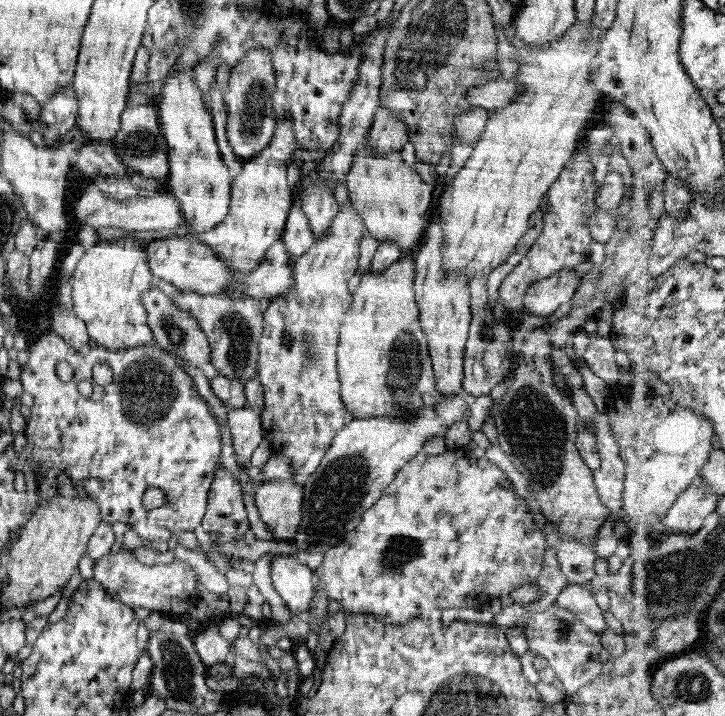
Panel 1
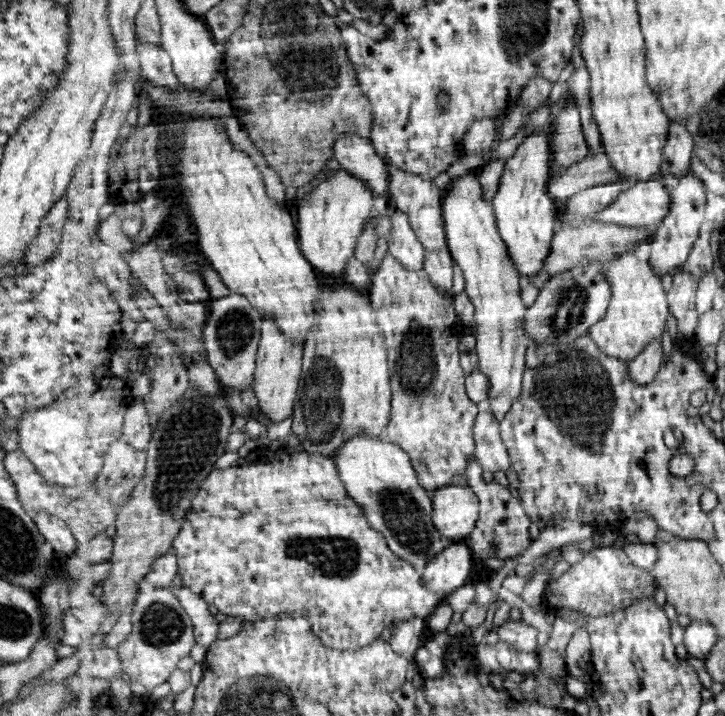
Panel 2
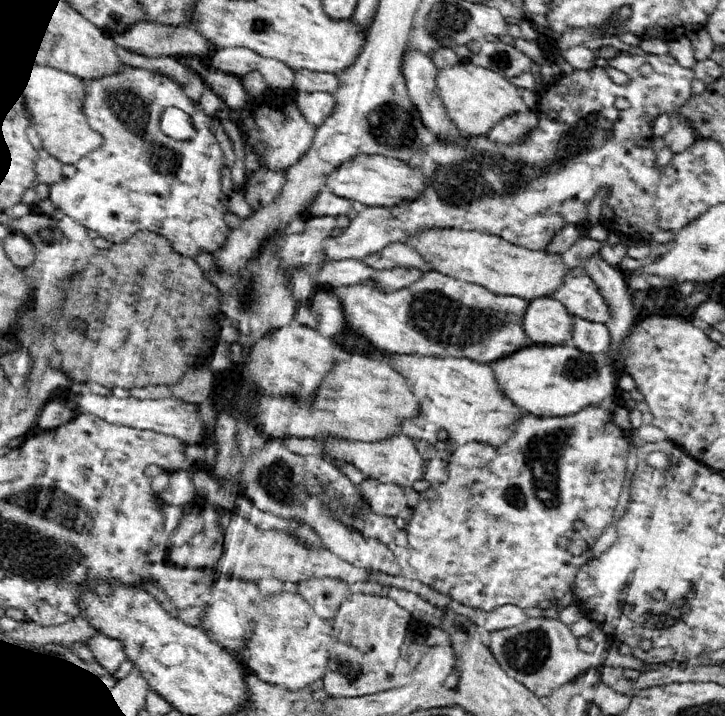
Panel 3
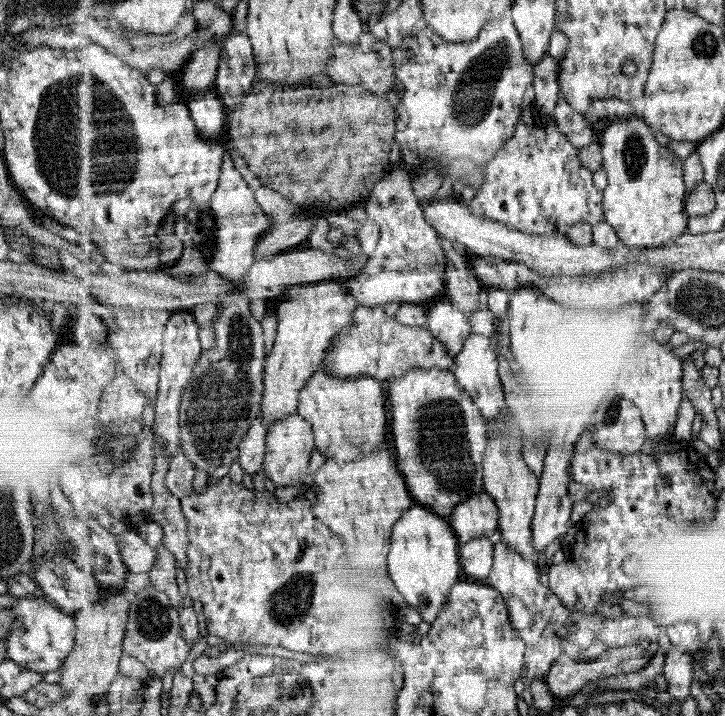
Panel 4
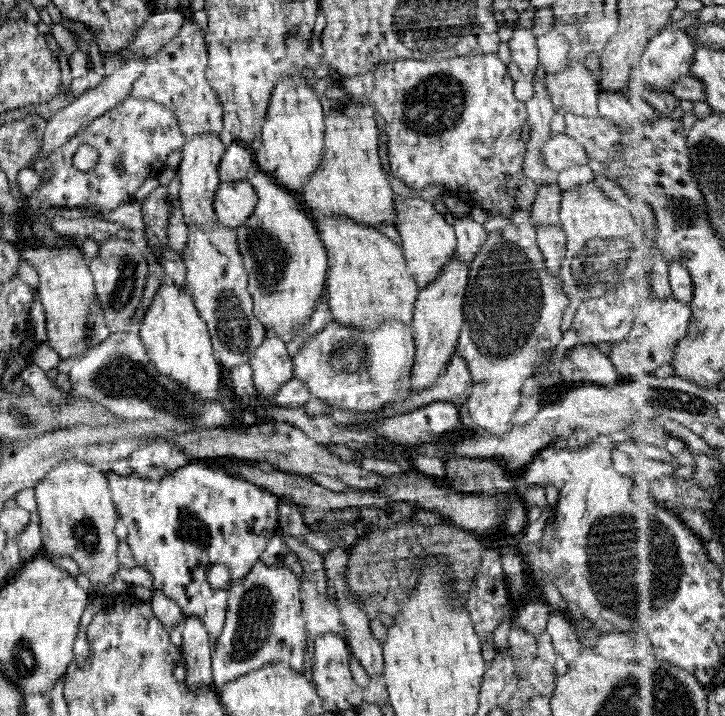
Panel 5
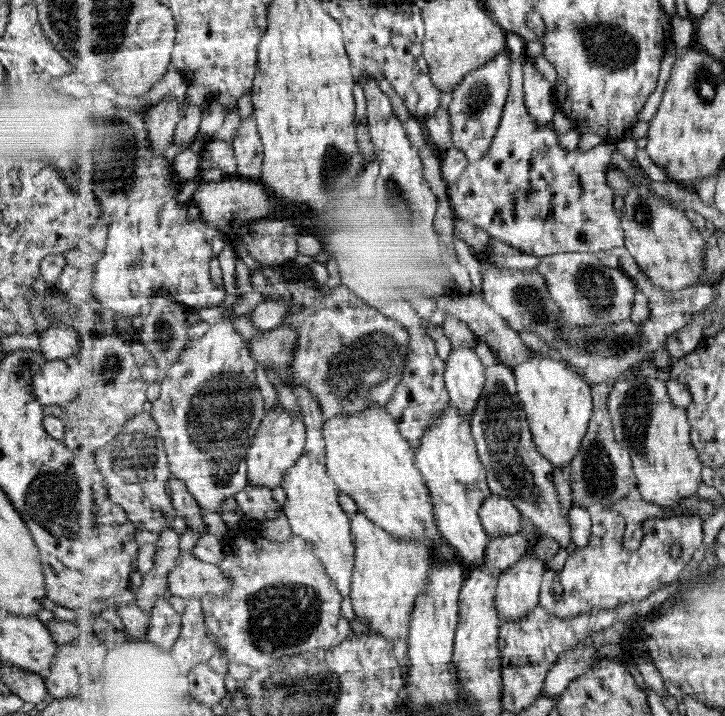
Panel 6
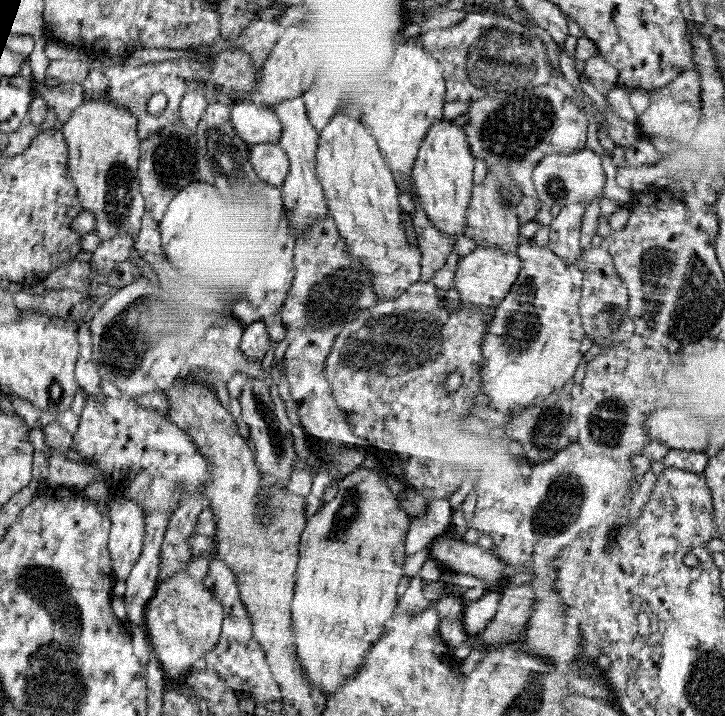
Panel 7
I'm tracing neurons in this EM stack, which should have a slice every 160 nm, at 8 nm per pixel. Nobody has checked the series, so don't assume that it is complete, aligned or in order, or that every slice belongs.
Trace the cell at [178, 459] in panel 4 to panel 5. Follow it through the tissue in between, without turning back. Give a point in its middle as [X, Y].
[543, 210]

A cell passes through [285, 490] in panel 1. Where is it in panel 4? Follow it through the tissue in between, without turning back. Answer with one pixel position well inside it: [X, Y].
[479, 518]

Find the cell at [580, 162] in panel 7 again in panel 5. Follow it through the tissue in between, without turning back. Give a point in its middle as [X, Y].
[559, 151]

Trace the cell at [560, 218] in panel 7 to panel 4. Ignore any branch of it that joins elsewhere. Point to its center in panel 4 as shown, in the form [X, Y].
[182, 340]

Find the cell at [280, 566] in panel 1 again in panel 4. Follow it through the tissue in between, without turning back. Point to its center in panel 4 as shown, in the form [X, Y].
[477, 558]

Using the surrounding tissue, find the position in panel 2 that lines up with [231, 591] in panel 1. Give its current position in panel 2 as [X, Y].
[493, 591]

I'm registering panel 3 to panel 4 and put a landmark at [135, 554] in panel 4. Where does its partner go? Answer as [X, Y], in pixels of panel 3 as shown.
[456, 643]

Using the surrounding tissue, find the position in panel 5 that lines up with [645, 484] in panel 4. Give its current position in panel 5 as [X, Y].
[78, 236]

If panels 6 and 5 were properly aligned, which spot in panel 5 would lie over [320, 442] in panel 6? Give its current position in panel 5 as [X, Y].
[404, 273]

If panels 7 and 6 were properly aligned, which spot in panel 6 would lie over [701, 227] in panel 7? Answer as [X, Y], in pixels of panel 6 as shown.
[76, 581]

